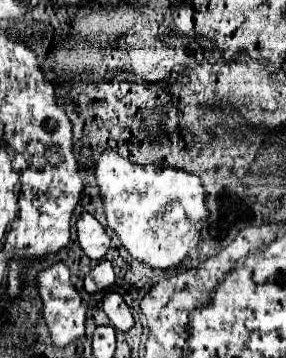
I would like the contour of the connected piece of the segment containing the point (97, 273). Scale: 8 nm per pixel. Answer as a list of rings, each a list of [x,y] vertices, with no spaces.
[[[99,260],[99,264],[85,276],[85,290],[89,294],[109,290],[115,284],[115,270],[109,260]]]

